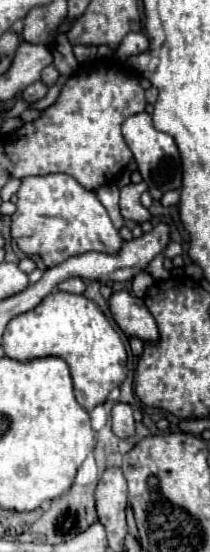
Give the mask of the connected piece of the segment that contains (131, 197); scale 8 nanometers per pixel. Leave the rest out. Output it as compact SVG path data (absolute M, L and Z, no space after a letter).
M142 181L140 183L129 183L121 189L121 215L129 221L149 221L151 213L141 205L140 197L143 191L148 190L148 185Z

